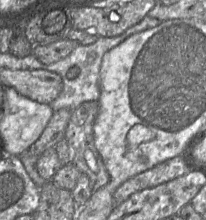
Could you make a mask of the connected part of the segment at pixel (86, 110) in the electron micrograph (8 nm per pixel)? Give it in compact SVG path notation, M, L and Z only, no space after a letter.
M85 102L72 110L65 138L73 150L73 164L89 177L93 192L110 181L110 175L94 144L93 125L99 102Z

